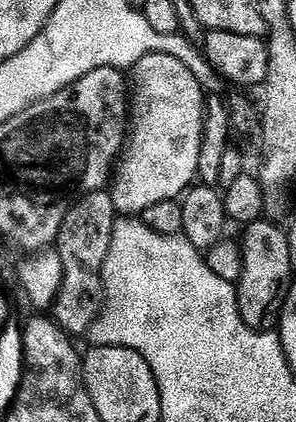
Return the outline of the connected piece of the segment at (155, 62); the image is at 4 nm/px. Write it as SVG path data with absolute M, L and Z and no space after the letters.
M147 55L131 68L130 134L110 179L110 192L121 216L143 216L150 205L180 199L193 186L204 141L205 114L206 92L180 59Z

